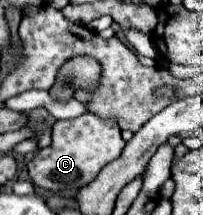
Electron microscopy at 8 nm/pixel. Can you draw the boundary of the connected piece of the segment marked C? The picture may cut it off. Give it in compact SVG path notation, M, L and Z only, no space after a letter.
M84 113L74 119L56 121L52 127L52 145L40 149L32 161L28 161L28 171L34 185L56 191L56 193L76 193L80 187L88 185L98 177L98 173L118 159L124 151L124 139L120 137L120 127L116 119L106 119L96 113Z

